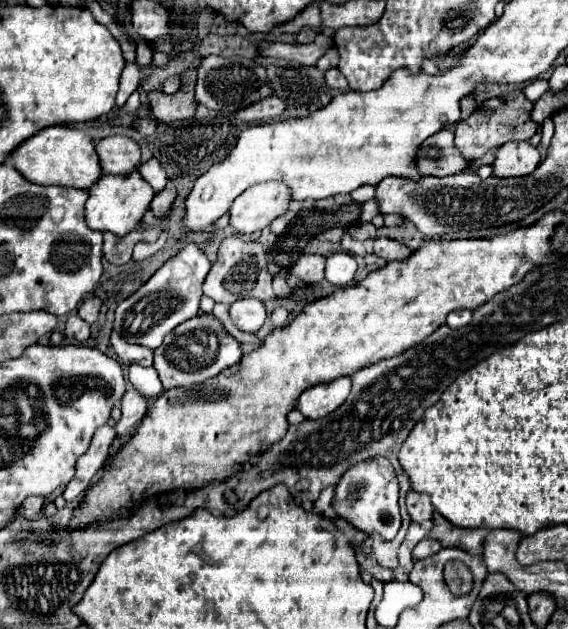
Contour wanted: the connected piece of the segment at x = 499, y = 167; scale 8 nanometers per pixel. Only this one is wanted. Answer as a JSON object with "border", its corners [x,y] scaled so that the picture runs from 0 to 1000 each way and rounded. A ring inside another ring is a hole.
{"border":[[[930,224],[887,227],[866,259],[873,281],[919,281],[937,275],[951,259],[951,243]]]}

